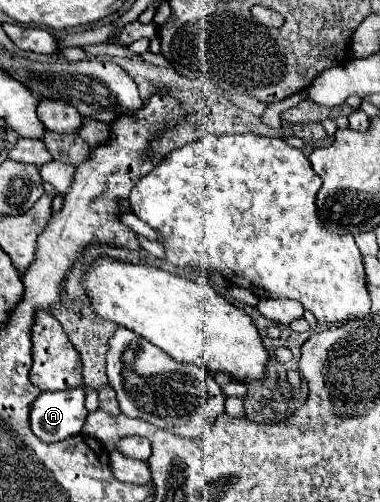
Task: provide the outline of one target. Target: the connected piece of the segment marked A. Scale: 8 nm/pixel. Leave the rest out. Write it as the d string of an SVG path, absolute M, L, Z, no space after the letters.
M82 388L42 392L30 406L30 428L42 442L58 442L80 434L86 414Z

